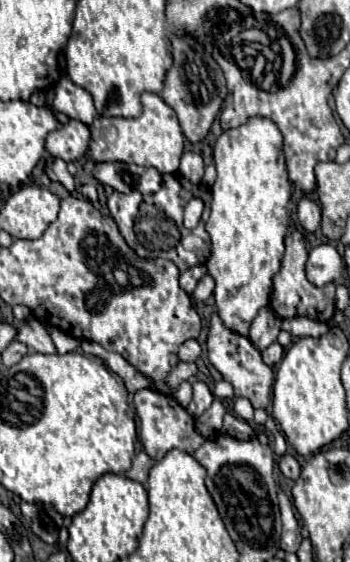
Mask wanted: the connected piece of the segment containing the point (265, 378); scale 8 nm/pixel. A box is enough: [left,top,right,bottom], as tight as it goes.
[207,313,275,409]

